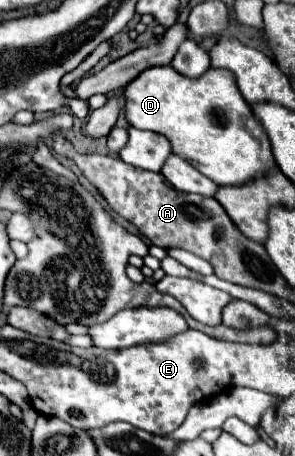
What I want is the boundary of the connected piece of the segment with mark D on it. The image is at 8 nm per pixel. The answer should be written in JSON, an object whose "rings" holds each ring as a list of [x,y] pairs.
{"rings":[[[171,65],[149,67],[125,87],[125,115],[135,129],[165,135],[175,155],[217,185],[245,185],[275,169],[269,137],[251,105],[241,97],[229,69],[209,69],[199,79],[181,77]]]}

